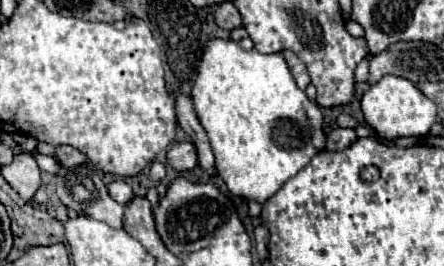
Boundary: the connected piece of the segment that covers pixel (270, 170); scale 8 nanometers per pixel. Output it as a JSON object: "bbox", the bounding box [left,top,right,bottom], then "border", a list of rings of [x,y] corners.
{"bbox":[192,41,326,203],"border":[[[208,41],[192,101],[214,149],[218,175],[238,197],[264,203],[326,147],[324,115],[296,87],[280,53],[262,55],[256,49],[244,51],[234,41]]]}

